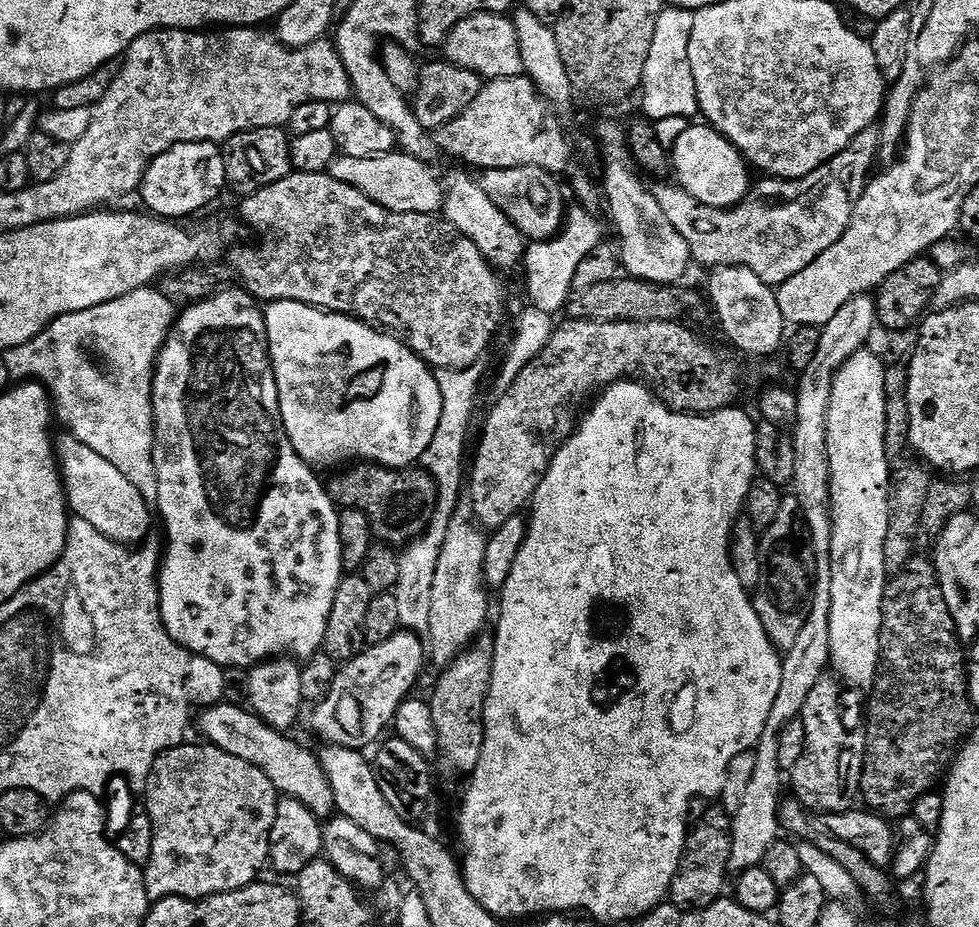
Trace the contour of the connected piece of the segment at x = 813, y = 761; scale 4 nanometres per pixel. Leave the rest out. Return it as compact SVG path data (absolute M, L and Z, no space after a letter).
M831 679L819 680L806 697L806 706L802 706L799 715L806 726L806 750L802 750L802 758L790 769L790 788L796 791L793 792L795 799L805 809L823 814L850 812L857 807L862 796L860 775L864 772L864 752L844 725L844 712L840 709L841 685Z

